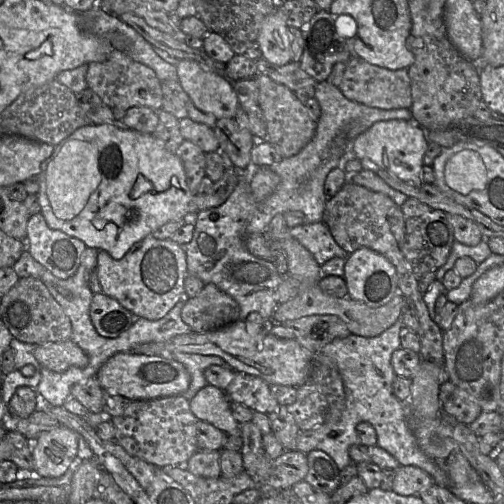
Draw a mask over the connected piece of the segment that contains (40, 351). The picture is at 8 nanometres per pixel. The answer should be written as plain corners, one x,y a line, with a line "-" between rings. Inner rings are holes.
71,340
38,345
34,356
41,367
58,373
70,367
85,368
89,363
87,354

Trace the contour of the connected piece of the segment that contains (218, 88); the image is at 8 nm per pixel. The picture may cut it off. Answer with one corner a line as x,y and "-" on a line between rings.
192,59
179,60
177,75
193,104
216,119
235,118
239,106
232,82

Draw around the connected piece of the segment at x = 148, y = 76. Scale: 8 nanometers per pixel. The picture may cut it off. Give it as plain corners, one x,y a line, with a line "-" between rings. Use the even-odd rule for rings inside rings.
113,50
103,62
88,64
86,82
113,112
117,121
121,121
128,109
132,107
149,107
155,111
162,110
163,92
161,82
155,72
148,66
134,61
125,52

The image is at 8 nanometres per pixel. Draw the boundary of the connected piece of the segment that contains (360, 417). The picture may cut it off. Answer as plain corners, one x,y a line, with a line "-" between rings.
405,305
395,324
376,337
363,337
351,333
333,340
320,350
320,354
331,357
338,367
345,389
345,409
334,430
318,443
317,449
328,454
339,470
342,470
353,462
349,448
361,444
356,431
357,424
368,422
376,431
376,445
390,453
400,465
421,468
435,483
449,488
449,477
444,467
425,455
417,444
407,421
408,404
396,398
392,391
396,373
391,364
391,357
393,352
401,347
399,334
404,326
404,312
408,309

